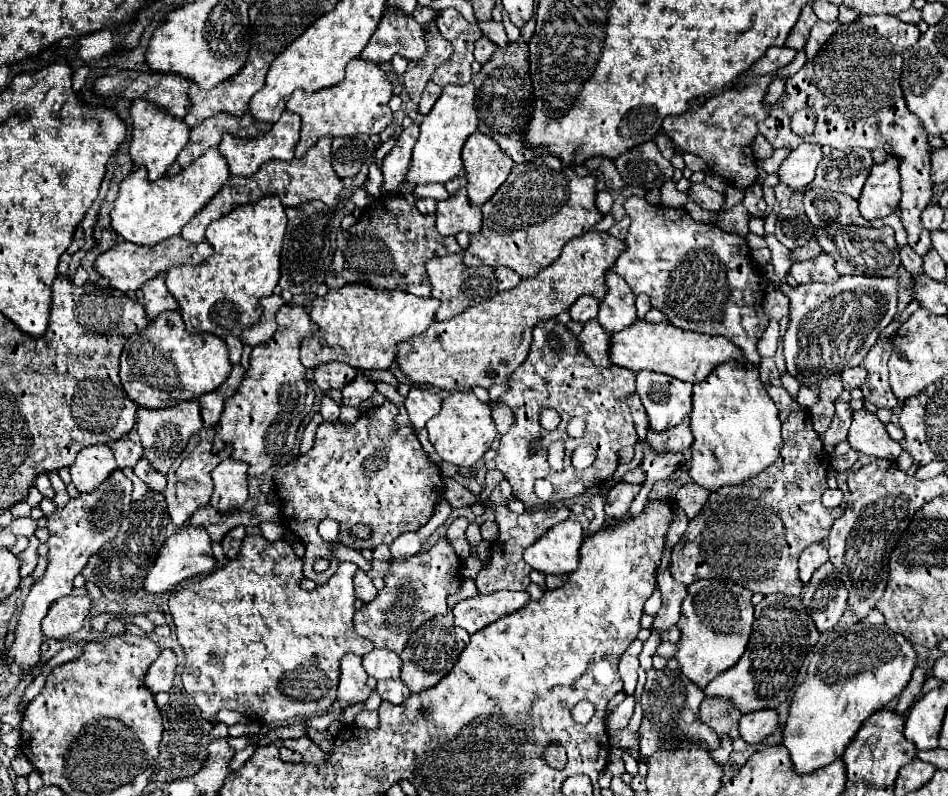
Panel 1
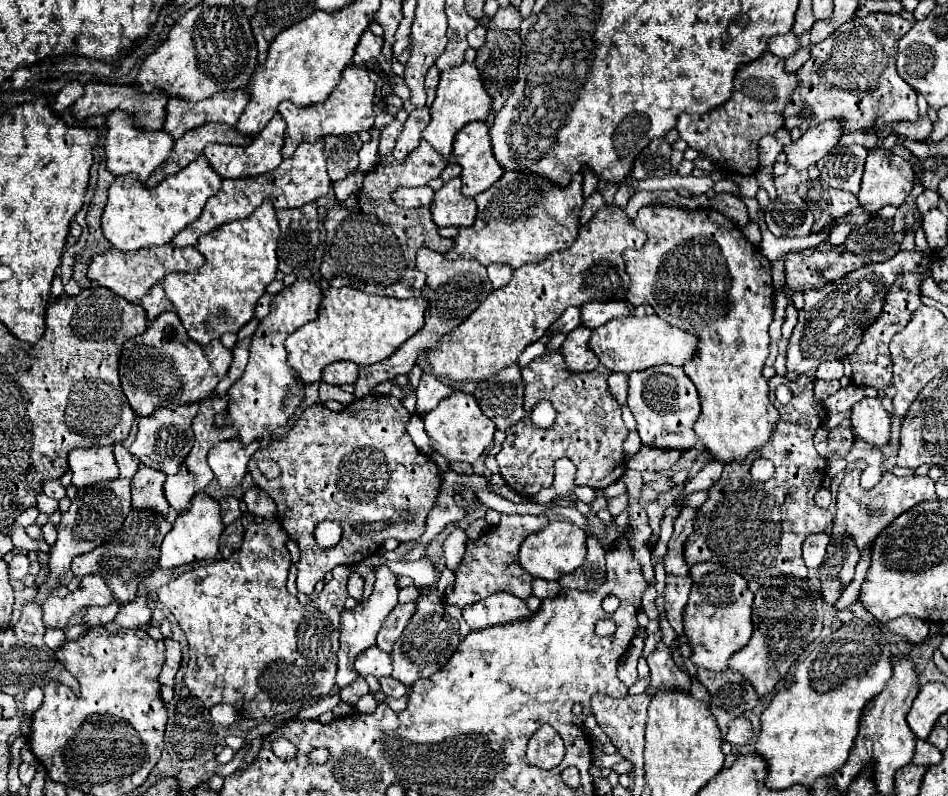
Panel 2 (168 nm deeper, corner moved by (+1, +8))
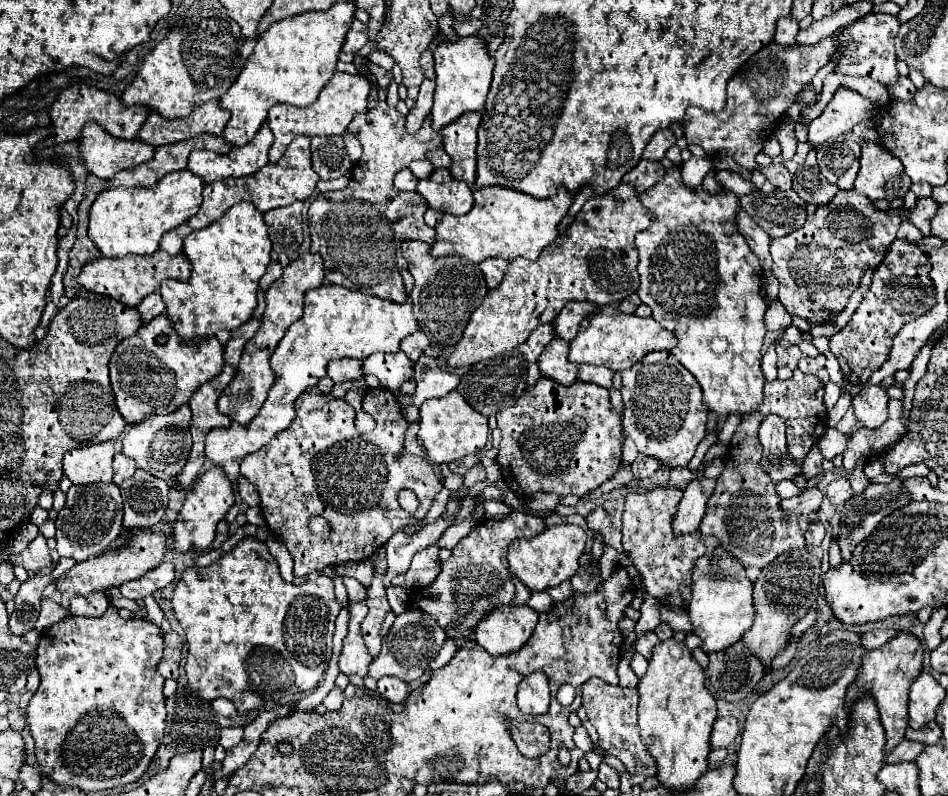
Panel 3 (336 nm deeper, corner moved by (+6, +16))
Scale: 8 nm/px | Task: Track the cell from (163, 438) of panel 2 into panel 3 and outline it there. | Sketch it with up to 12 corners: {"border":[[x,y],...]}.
{"border":[[190,406],[124,436],[138,468],[176,488],[192,448]]}

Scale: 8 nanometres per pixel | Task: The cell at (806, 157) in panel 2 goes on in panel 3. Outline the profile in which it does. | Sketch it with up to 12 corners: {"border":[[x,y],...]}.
{"border":[[838,88],[826,110],[808,124],[822,144],[866,120],[872,102]]}

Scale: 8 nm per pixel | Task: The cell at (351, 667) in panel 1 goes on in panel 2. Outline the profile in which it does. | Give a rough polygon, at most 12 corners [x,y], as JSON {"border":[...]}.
{"border":[[385,564],[369,600],[341,612],[335,684],[359,678],[353,662],[397,604],[397,576]]}

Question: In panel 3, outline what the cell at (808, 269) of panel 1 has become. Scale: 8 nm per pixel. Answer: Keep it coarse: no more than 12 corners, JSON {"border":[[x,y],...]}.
{"border":[[840,190],[770,242],[778,300],[824,326],[900,216]]}

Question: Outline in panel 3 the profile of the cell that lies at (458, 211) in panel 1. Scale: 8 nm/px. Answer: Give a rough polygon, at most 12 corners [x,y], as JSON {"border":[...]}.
{"border":[[436,168],[416,192],[430,208],[456,216],[474,204],[468,184]]}

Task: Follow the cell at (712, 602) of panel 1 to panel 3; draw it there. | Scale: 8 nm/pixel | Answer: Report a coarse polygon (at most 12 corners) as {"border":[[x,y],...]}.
{"border":[[724,548],[694,564],[690,618],[704,652],[754,622],[752,582]]}

